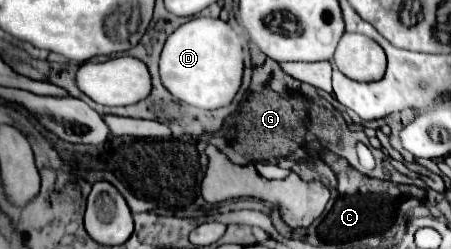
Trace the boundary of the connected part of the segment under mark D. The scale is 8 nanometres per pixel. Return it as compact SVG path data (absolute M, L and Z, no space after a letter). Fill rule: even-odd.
M195 17L165 41L159 61L163 85L183 103L199 109L219 109L233 101L243 79L243 49L235 29L221 19Z

